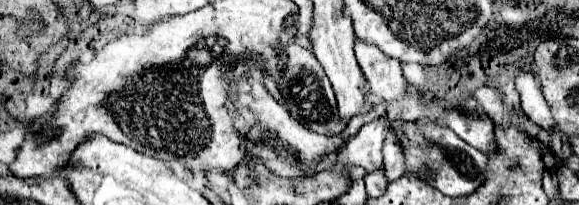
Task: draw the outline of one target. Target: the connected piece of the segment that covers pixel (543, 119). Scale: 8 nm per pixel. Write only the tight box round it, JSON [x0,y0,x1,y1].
[514,70,560,132]

